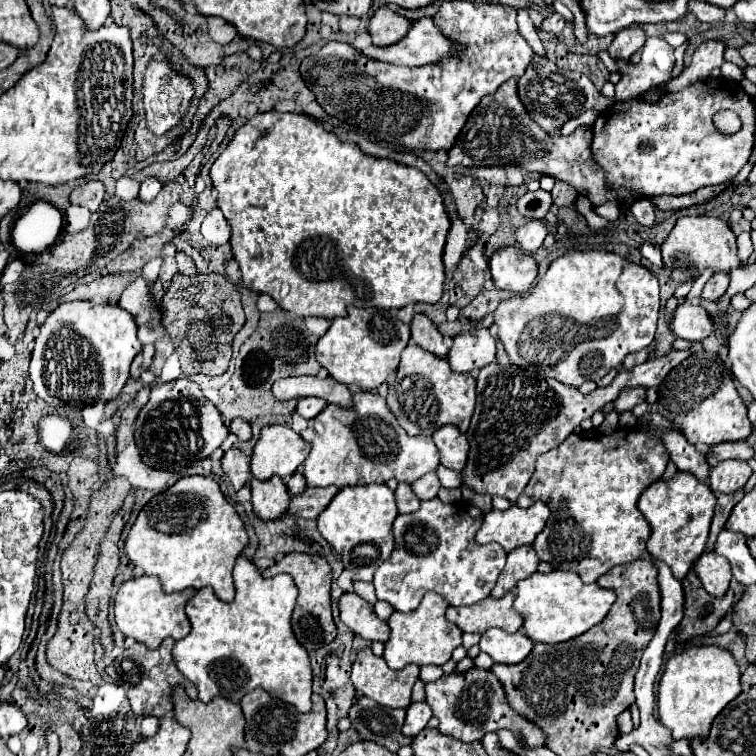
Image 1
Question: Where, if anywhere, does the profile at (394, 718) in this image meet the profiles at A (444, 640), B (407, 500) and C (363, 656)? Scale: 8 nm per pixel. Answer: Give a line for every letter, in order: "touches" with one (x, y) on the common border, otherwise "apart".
A: apart
B: apart
C: touches (379, 703)

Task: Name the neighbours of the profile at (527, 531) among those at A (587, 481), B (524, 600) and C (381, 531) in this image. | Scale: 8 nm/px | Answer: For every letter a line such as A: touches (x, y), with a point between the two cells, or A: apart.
A: touches (546, 520)
B: apart
C: apart

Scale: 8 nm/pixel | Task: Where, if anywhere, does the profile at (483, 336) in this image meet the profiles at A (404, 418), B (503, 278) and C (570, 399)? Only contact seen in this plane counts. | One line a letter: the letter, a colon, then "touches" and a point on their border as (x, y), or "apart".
A: touches (458, 372)
B: apart
C: touches (483, 367)

